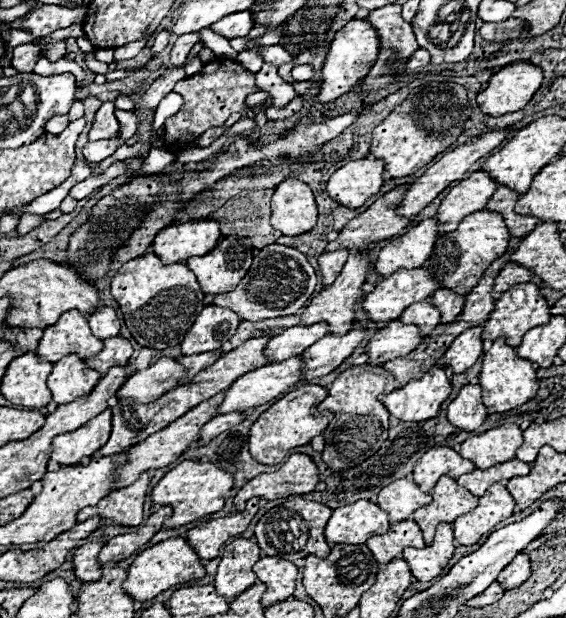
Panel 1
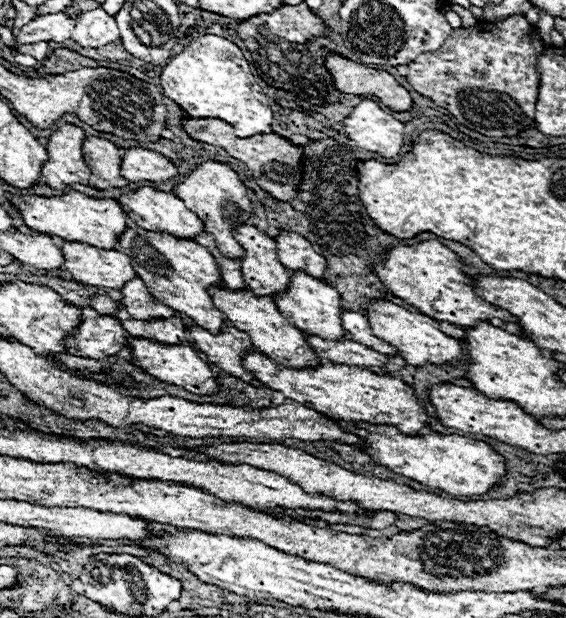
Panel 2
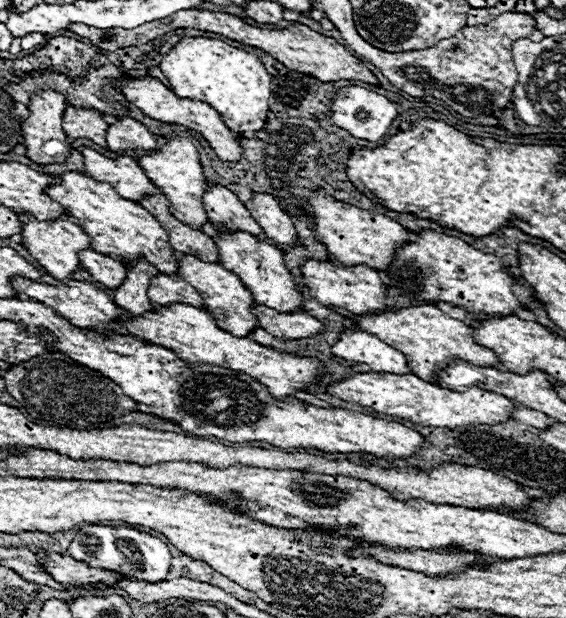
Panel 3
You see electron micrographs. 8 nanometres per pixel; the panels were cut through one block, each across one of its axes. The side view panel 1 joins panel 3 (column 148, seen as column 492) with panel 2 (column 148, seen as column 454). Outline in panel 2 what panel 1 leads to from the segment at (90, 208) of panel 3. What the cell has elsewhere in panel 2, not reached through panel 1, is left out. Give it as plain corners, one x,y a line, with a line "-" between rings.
128,226
118,236
118,244
120,252
124,252
132,260
134,272
144,280
148,292
156,296
156,300
192,318
192,322
200,324
200,328
208,328
212,332
220,328
226,318
214,308
212,298
208,296
208,286
222,288
222,276
214,262
214,256
206,248
202,248
194,240
174,238
164,232
144,230
140,226

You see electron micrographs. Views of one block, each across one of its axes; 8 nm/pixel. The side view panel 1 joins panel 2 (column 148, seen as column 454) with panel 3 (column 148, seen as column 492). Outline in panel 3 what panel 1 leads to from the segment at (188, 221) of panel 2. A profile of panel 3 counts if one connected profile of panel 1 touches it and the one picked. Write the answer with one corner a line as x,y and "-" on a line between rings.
90,146
80,148
84,156
84,168
86,174
94,180
108,182
122,198
138,202
144,194
156,194
160,192
148,176
142,172
142,168
136,164
130,156
118,156
118,158
106,158
92,150

